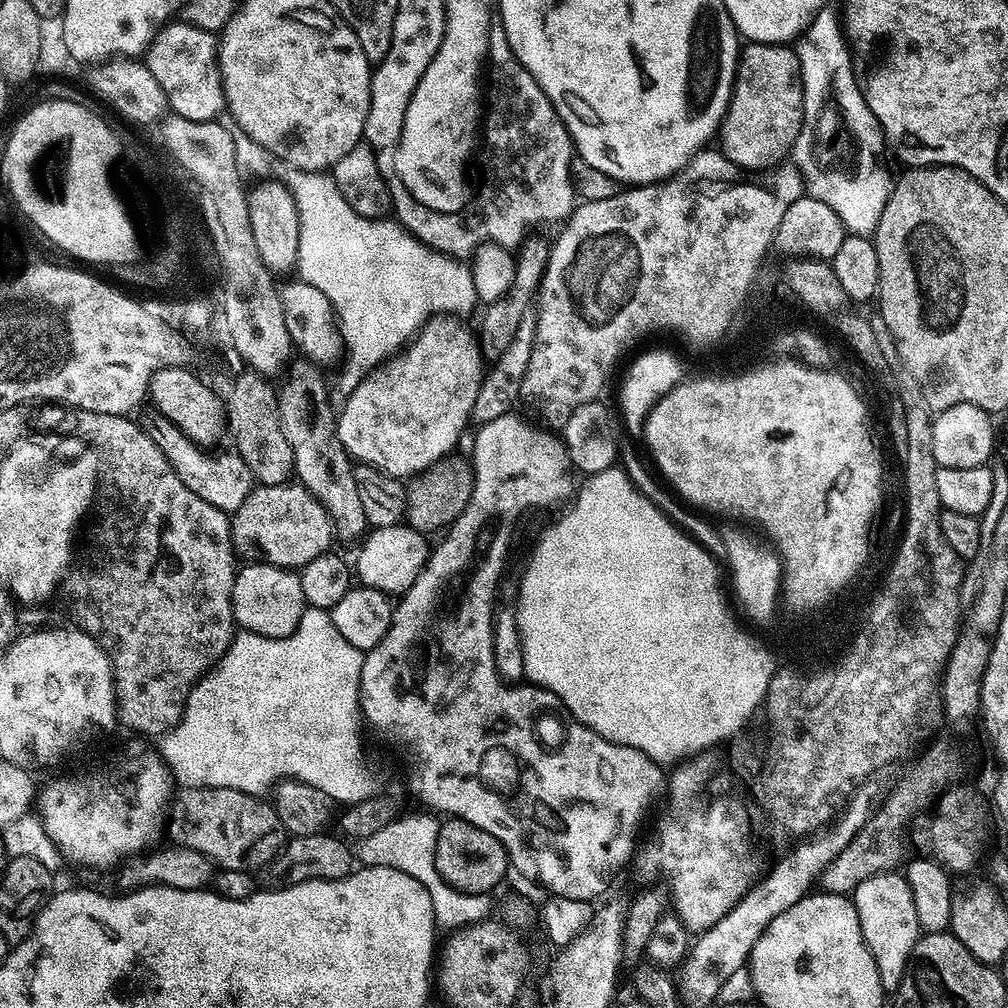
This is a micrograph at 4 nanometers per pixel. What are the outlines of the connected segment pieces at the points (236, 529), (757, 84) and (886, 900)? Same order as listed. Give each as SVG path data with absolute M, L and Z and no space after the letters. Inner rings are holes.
M299 482L253 487L246 502L231 513L232 546L245 561L273 564L279 568L299 570L314 558L325 555L332 544L334 527L331 514L319 497Z
M745 43L736 62L736 80L732 84L728 113L724 115L724 121L720 124L719 151L742 169L768 170L781 163L791 153L794 142L801 139L805 127L804 87L800 77L800 58L797 49L783 44Z
M900 870L879 872L858 885L855 892L851 893L850 899L858 910L862 938L870 954L874 954L874 962L878 966L885 993L895 993L897 986L902 982L902 974L906 970L914 946L922 935L918 913L914 910L914 894L910 894L908 877Z

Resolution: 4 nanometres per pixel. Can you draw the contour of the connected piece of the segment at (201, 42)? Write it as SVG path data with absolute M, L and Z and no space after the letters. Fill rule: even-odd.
M169 22L159 29L152 39L146 53L146 65L155 81L162 86L162 90L169 100L169 109L175 115L187 120L216 120L219 112L225 111L224 83L220 77L220 57L218 55L218 40L213 33L207 32L196 24L187 22Z

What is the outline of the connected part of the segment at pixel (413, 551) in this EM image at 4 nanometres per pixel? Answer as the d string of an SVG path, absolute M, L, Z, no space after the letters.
M407 522L372 528L363 537L364 545L356 556L356 564L354 560L355 579L366 588L389 594L403 594L406 590L410 590L410 586L414 586L418 574L428 560L430 551L428 540L429 537L425 533L419 532Z

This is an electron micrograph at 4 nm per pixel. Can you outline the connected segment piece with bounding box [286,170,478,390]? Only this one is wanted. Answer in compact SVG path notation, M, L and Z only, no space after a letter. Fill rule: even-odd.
M295 170L287 174L286 183L298 206L300 219L296 259L298 276L310 282L310 286L318 286L318 290L322 290L322 294L332 303L342 348L346 353L344 373L340 376L345 389L355 388L369 373L396 356L429 320L443 317L443 312L449 312L452 318L464 318L460 316L478 308L472 269L467 263L427 248L421 240L396 223L395 219L358 214L350 202L346 202L331 175Z

